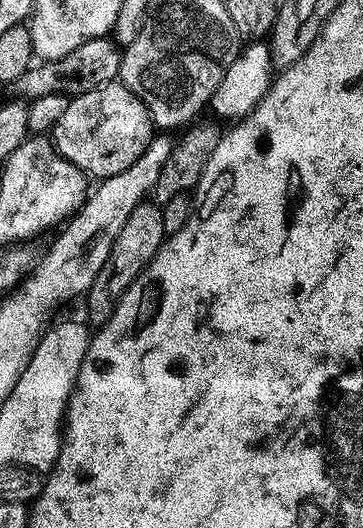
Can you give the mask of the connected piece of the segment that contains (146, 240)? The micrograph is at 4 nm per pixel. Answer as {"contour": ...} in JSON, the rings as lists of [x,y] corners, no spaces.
{"contour":[[[142,200],[127,216],[127,224],[123,224],[119,236],[115,236],[115,244],[103,264],[99,268],[99,276],[95,276],[93,286],[87,292],[89,298],[89,318],[90,323],[104,324],[115,312],[121,297],[127,292],[127,288],[145,270],[147,263],[157,254],[157,249],[165,241],[167,235],[163,226],[163,210],[160,205],[149,200]]]}

